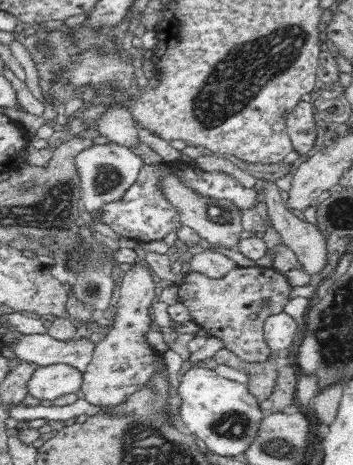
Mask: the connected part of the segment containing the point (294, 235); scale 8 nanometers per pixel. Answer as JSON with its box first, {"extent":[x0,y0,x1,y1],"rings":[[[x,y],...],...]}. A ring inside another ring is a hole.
{"extent":[256,177,327,276],"rings":[[[262,177],[262,179],[257,180],[256,186],[259,190],[260,200],[266,202],[266,209],[268,209],[271,225],[280,234],[281,241],[292,249],[296,254],[298,262],[303,266],[303,270],[310,276],[319,273],[325,267],[327,261],[324,235],[317,229],[316,225],[298,220],[296,216],[292,215],[291,211],[284,206],[281,195],[282,191],[280,191],[280,187],[276,185],[275,181]]]}

